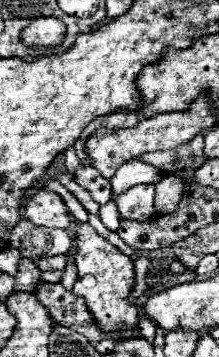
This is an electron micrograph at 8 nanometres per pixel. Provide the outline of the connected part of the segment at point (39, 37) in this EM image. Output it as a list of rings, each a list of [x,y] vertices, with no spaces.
[[[36,18],[28,28],[22,32],[22,40],[30,48],[39,46],[53,48],[58,46],[64,38],[64,22],[56,18]]]

